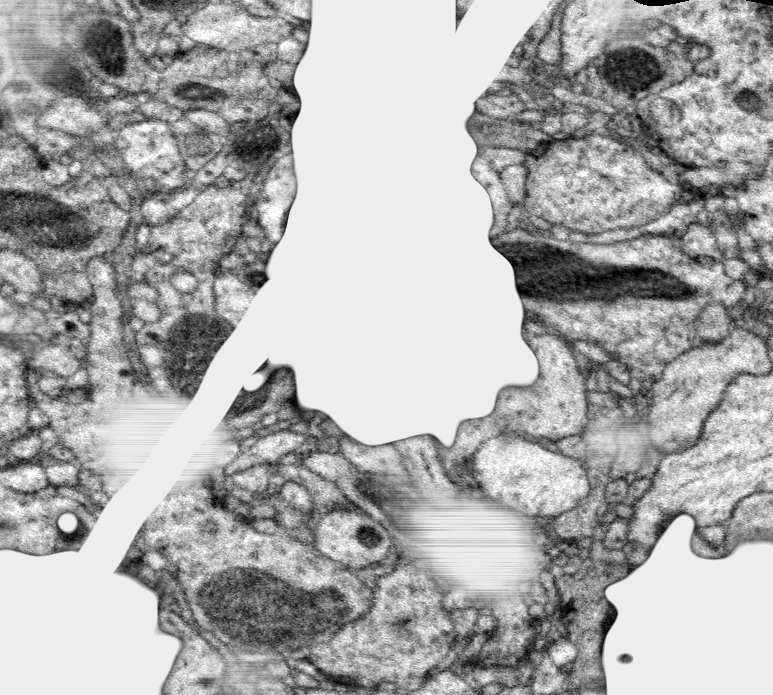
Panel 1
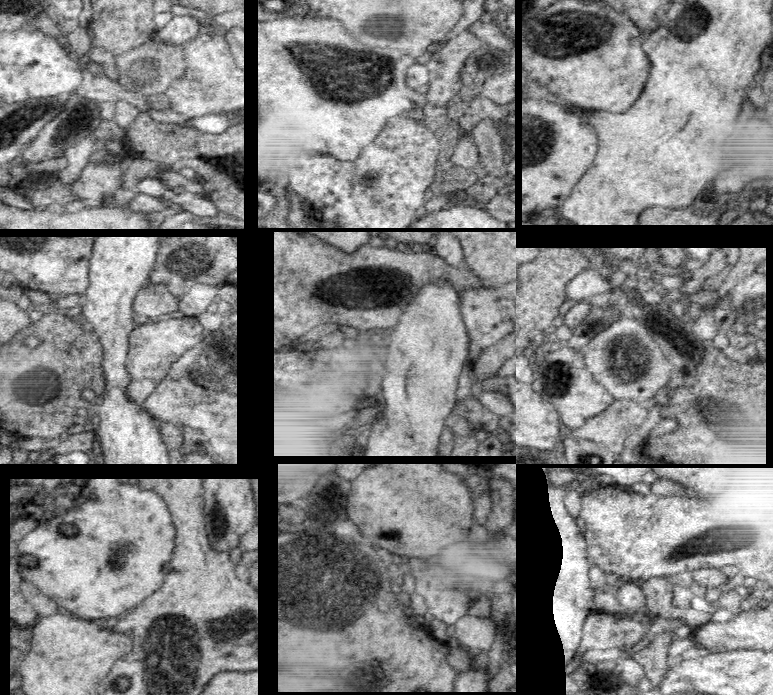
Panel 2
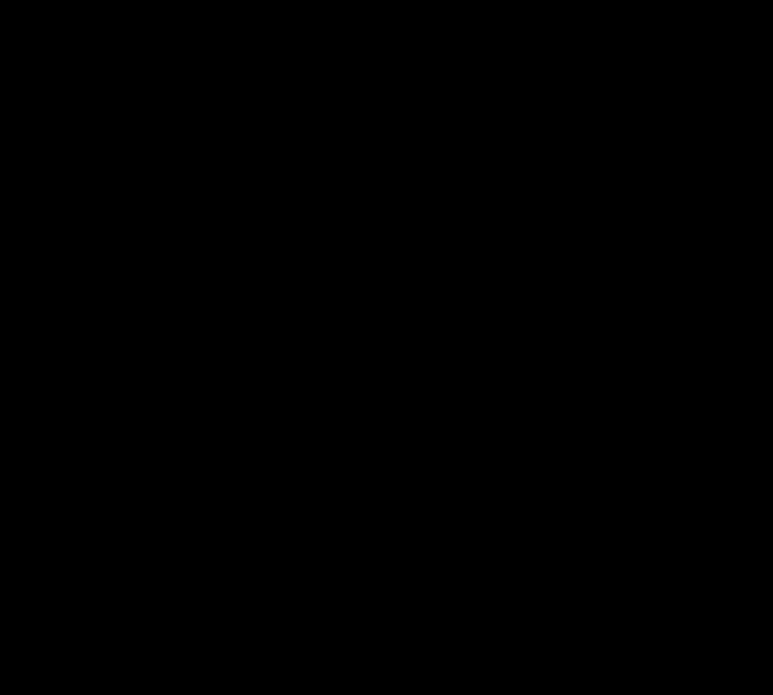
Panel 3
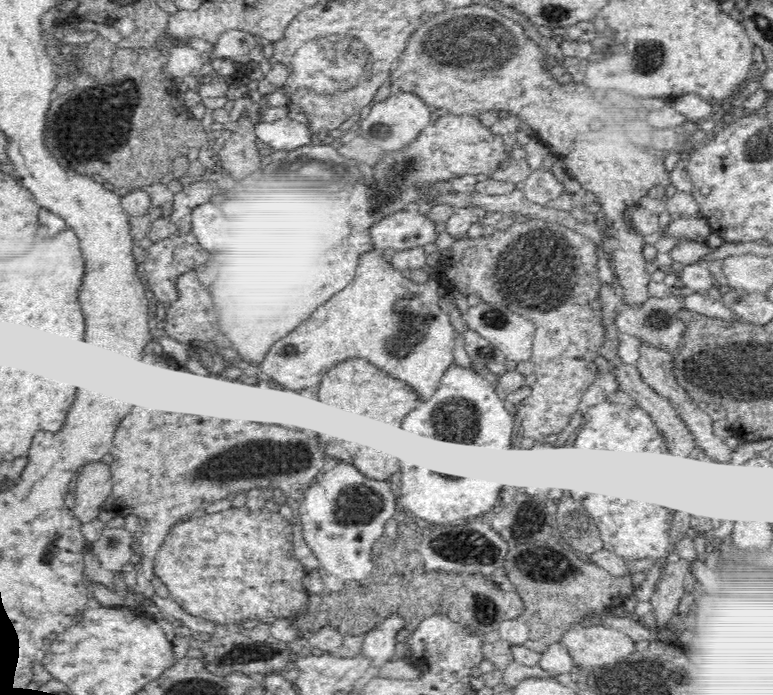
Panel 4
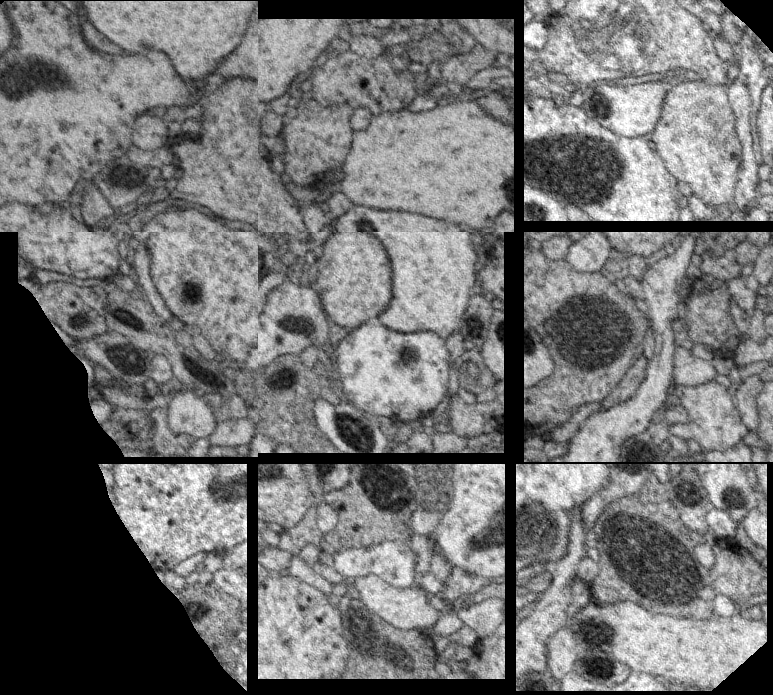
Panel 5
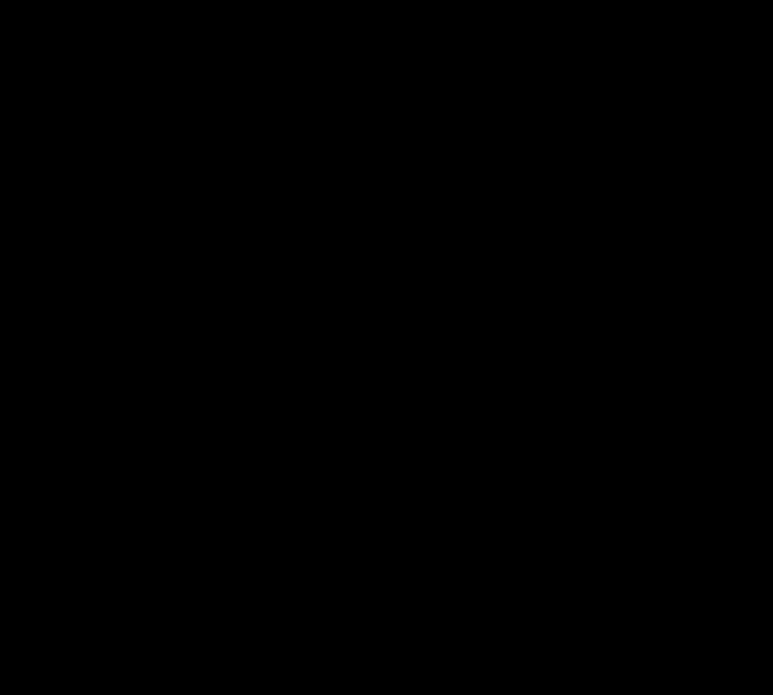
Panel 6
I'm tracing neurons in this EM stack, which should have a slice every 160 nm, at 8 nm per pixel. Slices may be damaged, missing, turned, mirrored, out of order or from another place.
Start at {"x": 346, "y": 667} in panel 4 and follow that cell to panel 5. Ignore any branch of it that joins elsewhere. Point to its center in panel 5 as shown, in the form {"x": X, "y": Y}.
{"x": 193, "y": 415}

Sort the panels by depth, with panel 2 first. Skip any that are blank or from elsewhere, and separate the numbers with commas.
2, 1, 4, 5

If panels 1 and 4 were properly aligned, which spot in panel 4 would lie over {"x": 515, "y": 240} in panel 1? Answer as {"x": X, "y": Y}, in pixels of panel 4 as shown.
{"x": 295, "y": 502}

